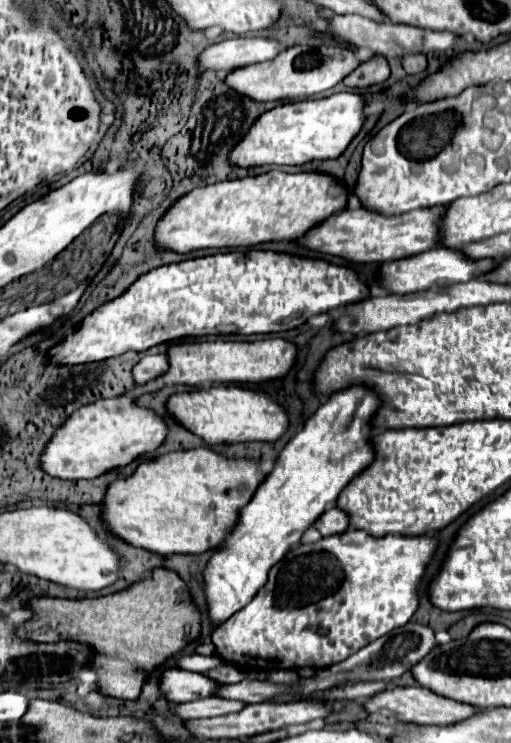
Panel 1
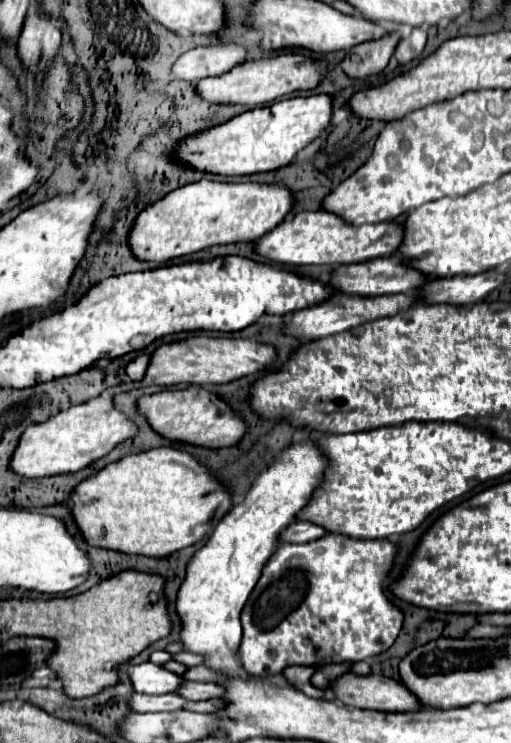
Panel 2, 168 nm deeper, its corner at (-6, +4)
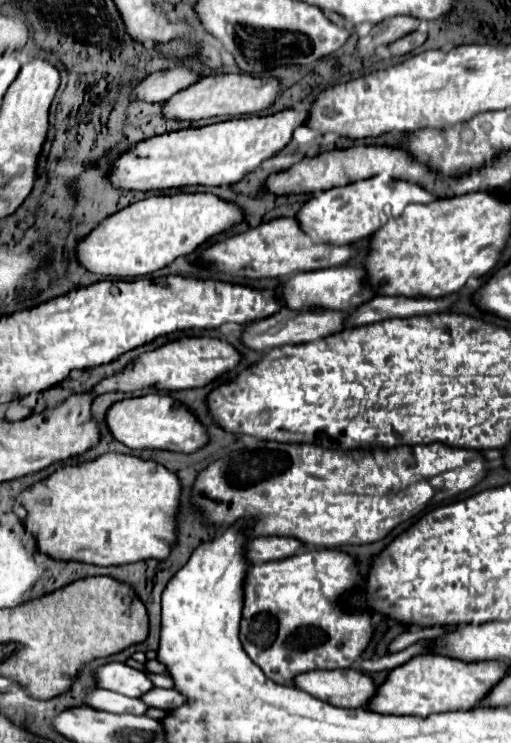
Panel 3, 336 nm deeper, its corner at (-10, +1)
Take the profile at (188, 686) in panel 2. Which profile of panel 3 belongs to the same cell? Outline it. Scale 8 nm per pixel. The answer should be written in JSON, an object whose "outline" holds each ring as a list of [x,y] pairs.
{"outline":[[[152,689],[152,691],[148,691],[148,695],[144,695],[140,699],[148,707],[158,707],[158,709],[164,709],[164,711],[176,709],[184,703],[184,697],[174,689]]]}

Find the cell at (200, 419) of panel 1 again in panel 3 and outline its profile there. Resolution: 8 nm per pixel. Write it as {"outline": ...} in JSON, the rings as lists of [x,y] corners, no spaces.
{"outline":[[[142,395],[142,397],[130,397],[114,403],[106,411],[106,427],[110,435],[130,447],[130,449],[168,449],[168,451],[180,451],[180,453],[192,453],[208,443],[206,429],[200,425],[200,421],[178,401],[174,401],[168,395]]]}

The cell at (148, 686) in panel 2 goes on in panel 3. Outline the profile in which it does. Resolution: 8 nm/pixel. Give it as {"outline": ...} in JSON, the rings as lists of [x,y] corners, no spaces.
{"outline":[[[106,663],[94,671],[96,687],[108,689],[126,697],[142,697],[154,685],[144,671],[132,669],[124,663]]]}

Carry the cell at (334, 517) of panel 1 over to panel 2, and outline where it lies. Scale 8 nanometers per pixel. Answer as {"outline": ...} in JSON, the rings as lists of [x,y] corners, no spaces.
{"outline":[[[296,520],[290,528],[284,530],[282,534],[282,542],[294,542],[294,544],[304,544],[304,542],[312,542],[320,536],[328,534],[326,528],[314,524],[314,522],[304,522],[304,520]]]}

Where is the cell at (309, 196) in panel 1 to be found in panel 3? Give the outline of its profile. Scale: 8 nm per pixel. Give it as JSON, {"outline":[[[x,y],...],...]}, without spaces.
{"outline":[[[212,193],[154,195],[136,201],[98,223],[78,241],[76,259],[86,271],[96,275],[144,277],[170,265],[174,259],[196,251],[206,239],[230,229],[242,219],[244,215],[238,205],[222,201]]]}

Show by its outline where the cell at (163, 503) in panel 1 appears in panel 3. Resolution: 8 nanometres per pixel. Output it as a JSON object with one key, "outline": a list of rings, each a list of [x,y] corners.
{"outline":[[[104,453],[92,461],[78,465],[62,465],[48,479],[28,487],[18,495],[18,503],[26,509],[24,529],[36,539],[40,553],[56,561],[80,561],[90,565],[124,565],[144,559],[166,559],[176,543],[176,521],[180,481],[166,467],[144,461],[134,455]]]}

